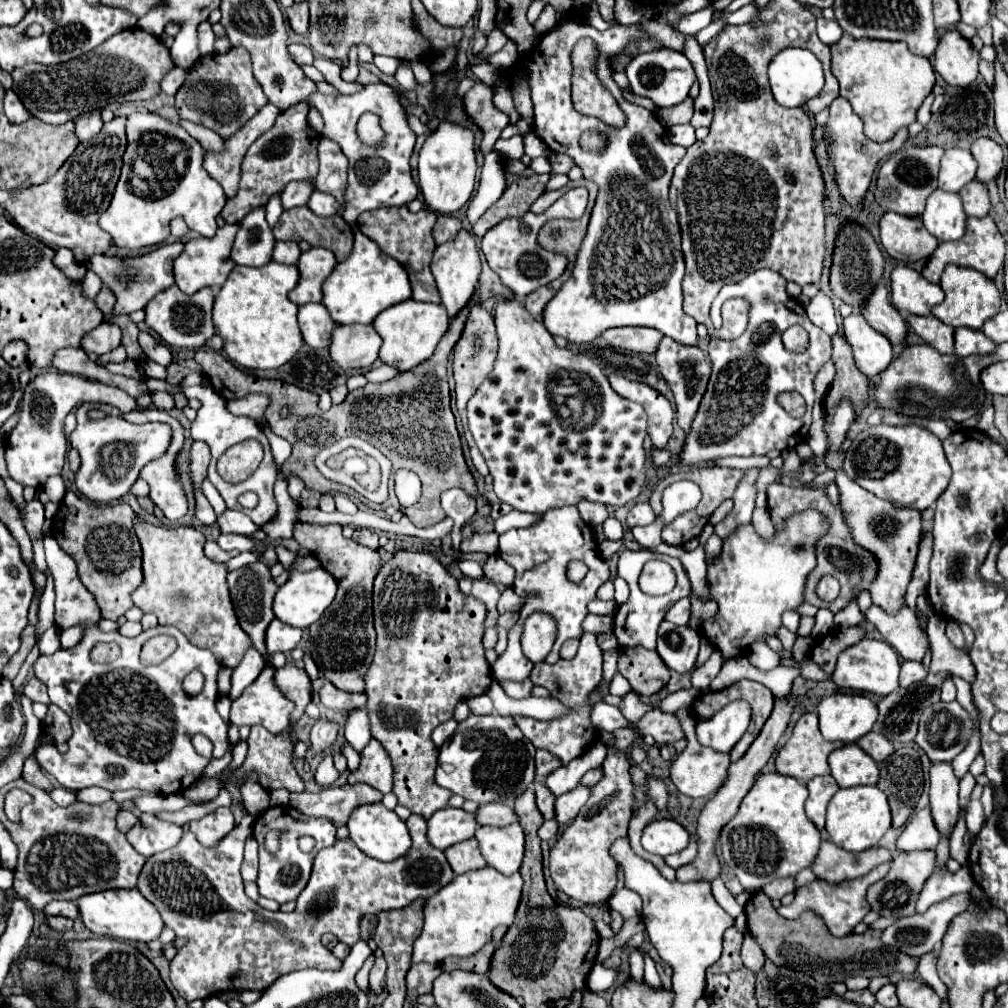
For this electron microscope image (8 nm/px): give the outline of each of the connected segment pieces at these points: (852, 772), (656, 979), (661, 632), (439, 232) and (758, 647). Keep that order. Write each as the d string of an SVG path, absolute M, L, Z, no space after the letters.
M846 744L834 750L828 758L832 776L840 788L850 788L858 784L876 784L878 782L878 764L868 756L858 744Z
M638 948L638 952L642 952L642 954L644 954L644 980L646 980L650 986L660 988L660 986L662 986L662 982L660 982L660 976L658 976L658 972L656 972L654 960L652 960L652 958L642 950L642 948Z
M664 620L658 628L656 652L674 672L690 672L698 658L700 634L690 626L676 626Z
M448 214L438 216L438 222L436 222L436 226L434 226L434 238L436 238L438 244L440 244L440 242L446 242L446 240L454 238L460 228L462 228L462 222L460 222L458 218L448 216Z
M764 642L750 644L746 654L748 654L750 662L760 670L770 670L770 668L778 666L778 660L780 660L780 656L772 648L768 648Z

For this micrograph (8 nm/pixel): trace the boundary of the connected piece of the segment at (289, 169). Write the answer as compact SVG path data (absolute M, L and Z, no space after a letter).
M290 106L278 114L274 126L260 134L254 144L248 148L242 162L242 180L234 198L226 200L222 216L228 224L238 224L248 212L268 204L268 200L282 192L288 182L308 180L314 182L318 174L318 156L316 148L320 134L308 126L308 106Z

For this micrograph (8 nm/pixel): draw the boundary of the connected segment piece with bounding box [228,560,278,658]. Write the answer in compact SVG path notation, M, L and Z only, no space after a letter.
M256 560L254 564L248 564L240 570L234 570L228 574L228 588L230 588L230 596L234 602L234 610L238 616L238 622L242 626L242 630L252 638L254 648L268 658L266 652L266 628L268 624L274 620L274 612L272 612L272 602L274 602L274 594L278 590L278 586L274 584L268 566L262 560Z

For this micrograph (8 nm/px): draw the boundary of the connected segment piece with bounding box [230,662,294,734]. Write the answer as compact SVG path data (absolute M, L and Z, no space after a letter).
M266 662L262 674L232 702L230 722L234 726L264 726L272 734L282 734L290 726L294 702L274 684L274 666Z

